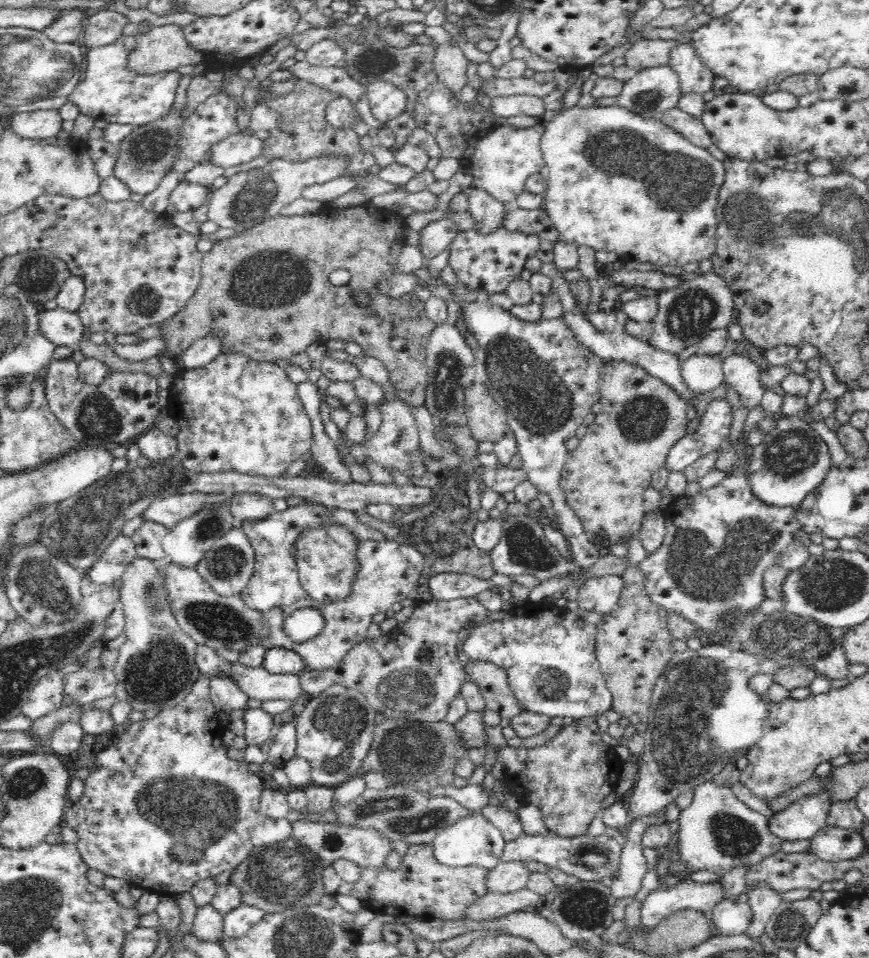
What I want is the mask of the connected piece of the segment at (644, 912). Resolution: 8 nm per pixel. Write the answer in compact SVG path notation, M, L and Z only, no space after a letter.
M680 879L670 887L652 890L641 903L641 924L645 928L659 925L675 910L694 909L712 914L715 906L728 898L721 879L700 883L692 879Z

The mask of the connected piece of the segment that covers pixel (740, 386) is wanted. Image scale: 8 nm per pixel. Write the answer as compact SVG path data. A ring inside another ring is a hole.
M733 353L726 356L722 369L725 382L738 392L743 404L751 409L762 402L766 390L761 382L762 369L748 354Z

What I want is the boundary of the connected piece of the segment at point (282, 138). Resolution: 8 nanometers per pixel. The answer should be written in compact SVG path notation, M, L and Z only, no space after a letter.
M300 79L290 94L270 101L267 105L272 110L279 112L283 119L277 129L270 131L269 138L263 140L264 148L261 155L273 159L304 162L335 154L350 158L349 170L351 172L365 172L375 164L375 157L371 152L366 156L364 152L360 151L360 137L354 130L349 128L334 129L326 120L326 107L340 97L340 93L332 92L330 89L326 90L309 80Z

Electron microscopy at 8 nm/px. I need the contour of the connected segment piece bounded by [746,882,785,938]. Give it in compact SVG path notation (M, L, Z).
M767 882L754 884L746 893L753 912L752 924L746 933L752 938L758 938L766 932L769 920L782 909L785 901L782 892L774 890Z

